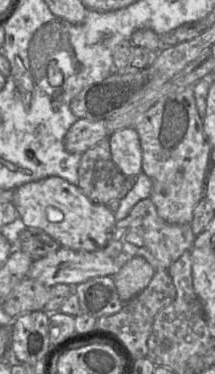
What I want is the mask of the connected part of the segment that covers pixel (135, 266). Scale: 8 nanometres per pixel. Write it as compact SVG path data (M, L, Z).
M140 256L127 261L112 276L120 300L126 303L139 294L147 287L154 273L154 268Z

